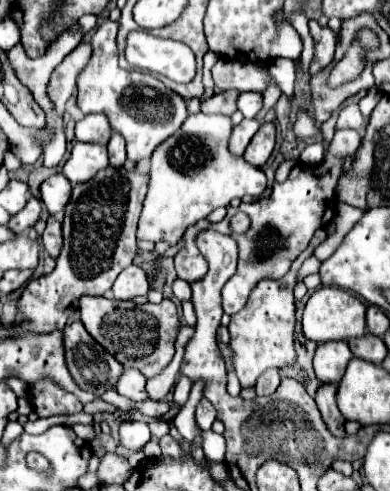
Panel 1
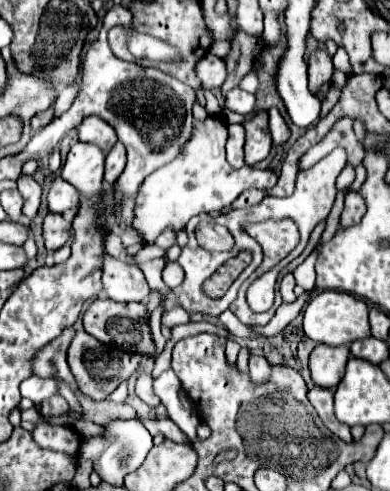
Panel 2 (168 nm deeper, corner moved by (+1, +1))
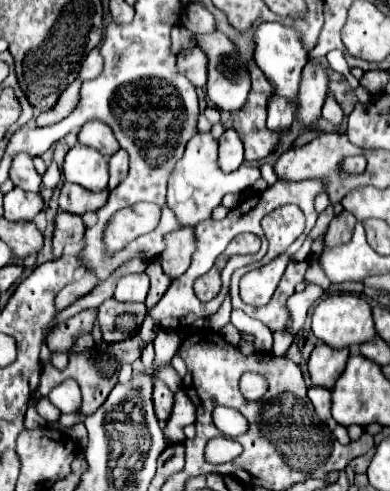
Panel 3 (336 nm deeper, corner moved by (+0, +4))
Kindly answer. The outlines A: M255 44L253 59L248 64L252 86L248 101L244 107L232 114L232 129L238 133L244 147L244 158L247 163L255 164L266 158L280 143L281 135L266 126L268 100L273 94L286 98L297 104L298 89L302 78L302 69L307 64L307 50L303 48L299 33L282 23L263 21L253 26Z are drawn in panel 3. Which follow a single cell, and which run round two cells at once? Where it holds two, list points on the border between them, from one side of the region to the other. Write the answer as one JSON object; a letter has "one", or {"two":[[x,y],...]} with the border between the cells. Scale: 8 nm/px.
{"A":{"two":[[252,59],[273,86],[275,93]]}}

